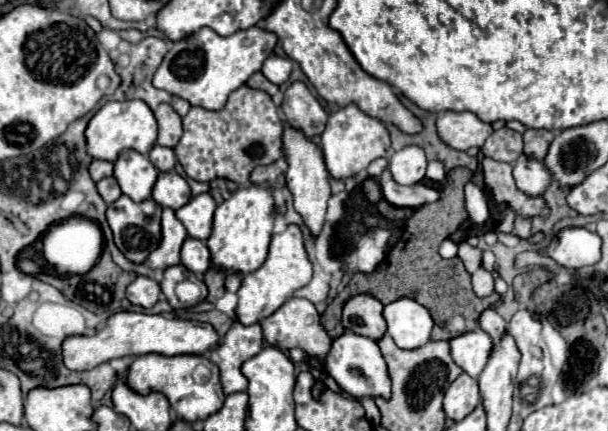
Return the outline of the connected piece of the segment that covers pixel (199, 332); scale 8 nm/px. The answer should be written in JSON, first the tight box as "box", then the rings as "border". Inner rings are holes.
{"box":[63,313,219,371],"border":[[[115,313],[103,329],[95,335],[77,335],[67,337],[63,343],[63,359],[65,365],[73,371],[87,371],[89,367],[97,367],[109,359],[117,357],[139,357],[147,353],[159,355],[203,355],[219,345],[219,335],[209,323],[171,319],[165,315],[147,315],[147,313]]]}

